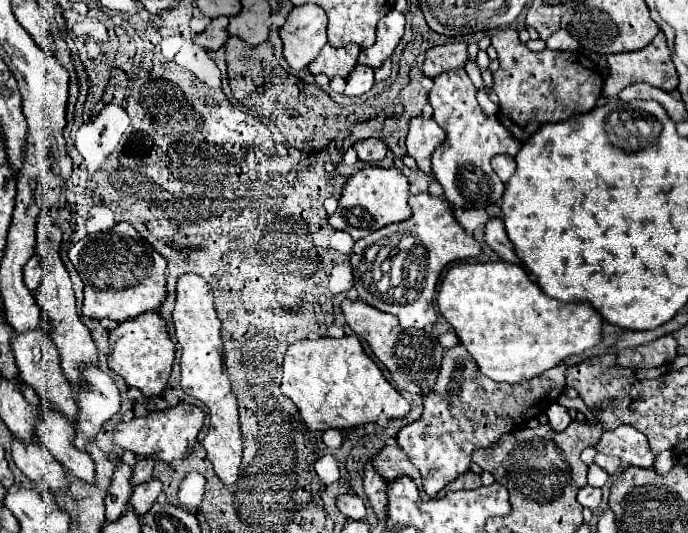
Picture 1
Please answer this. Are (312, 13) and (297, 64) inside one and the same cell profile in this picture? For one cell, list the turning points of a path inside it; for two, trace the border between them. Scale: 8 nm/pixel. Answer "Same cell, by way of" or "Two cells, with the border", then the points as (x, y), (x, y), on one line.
Same cell, by way of (307, 43)

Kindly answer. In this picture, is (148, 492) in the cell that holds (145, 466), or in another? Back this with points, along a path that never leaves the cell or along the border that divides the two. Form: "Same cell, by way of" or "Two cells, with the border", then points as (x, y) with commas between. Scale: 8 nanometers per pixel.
Two cells, with the border (133, 487), (138, 486), (138, 484), (144, 484), (144, 482), (148, 482), (148, 480), (151, 480), (153, 477)

